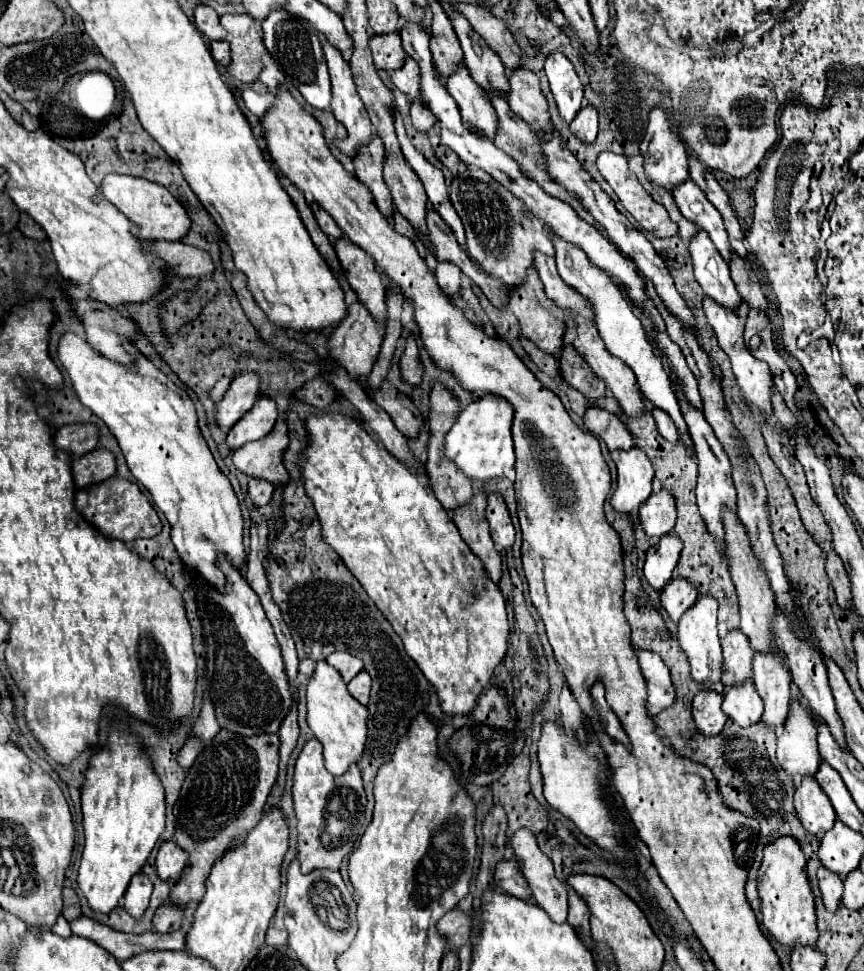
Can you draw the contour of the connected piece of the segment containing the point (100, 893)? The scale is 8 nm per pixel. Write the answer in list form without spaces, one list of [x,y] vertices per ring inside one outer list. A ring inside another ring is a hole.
[[[116,726],[108,746],[90,760],[82,788],[86,844],[78,870],[78,888],[94,912],[112,912],[124,896],[124,910],[134,920],[144,918],[152,882],[142,874],[142,868],[164,832],[164,808],[164,788],[152,770],[150,758],[132,736],[126,736],[122,726]]]

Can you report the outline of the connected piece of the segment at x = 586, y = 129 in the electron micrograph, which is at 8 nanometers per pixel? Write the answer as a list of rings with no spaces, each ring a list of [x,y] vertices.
[[[586,106],[578,112],[578,116],[570,124],[572,134],[584,144],[592,144],[598,134],[598,114],[592,106]]]

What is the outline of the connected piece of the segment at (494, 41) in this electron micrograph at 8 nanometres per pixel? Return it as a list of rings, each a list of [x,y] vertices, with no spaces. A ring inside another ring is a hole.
[[[454,2],[452,8],[456,8],[456,12],[460,12],[470,22],[472,30],[476,30],[476,34],[488,44],[488,48],[492,48],[500,56],[506,68],[512,70],[520,64],[520,48],[516,46],[512,32],[506,28],[502,20],[492,16],[490,10],[478,4],[464,2]]]

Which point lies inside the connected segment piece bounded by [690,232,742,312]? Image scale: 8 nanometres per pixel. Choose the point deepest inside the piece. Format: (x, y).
(711, 271)

